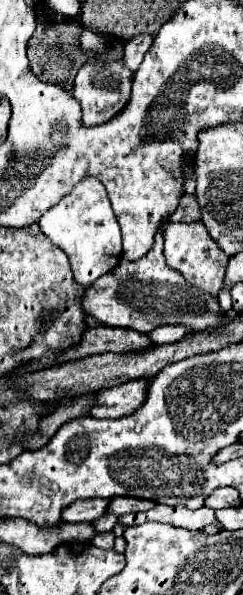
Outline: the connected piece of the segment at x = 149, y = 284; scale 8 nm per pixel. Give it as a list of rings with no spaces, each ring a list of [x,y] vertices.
[[[160,228],[155,235],[153,248],[141,260],[129,262],[123,258],[113,272],[107,272],[87,288],[83,296],[83,310],[103,326],[133,328],[137,332],[151,332],[153,328],[165,324],[185,326],[187,332],[203,332],[205,328],[219,328],[221,324],[227,324],[217,298],[197,292],[197,288],[189,286],[177,270],[167,266]]]

